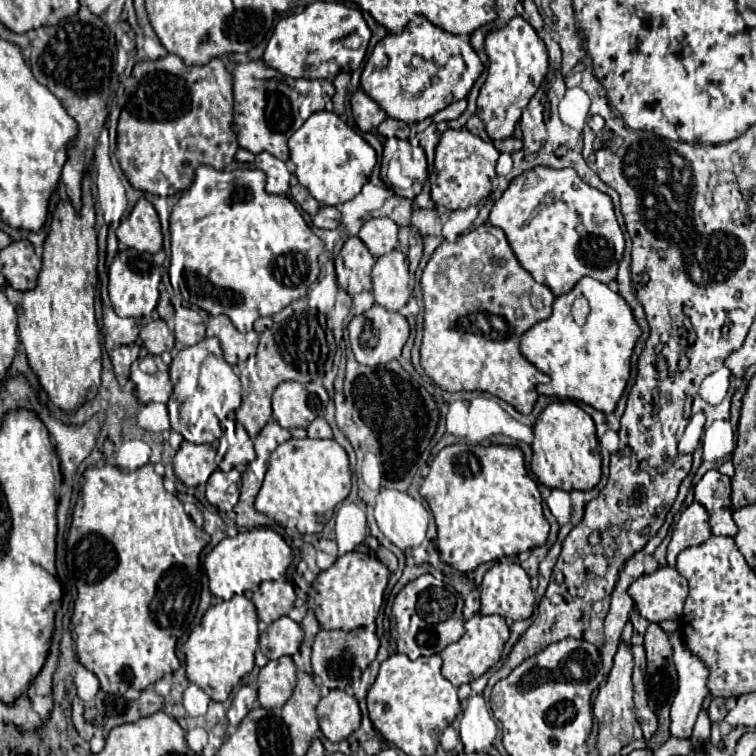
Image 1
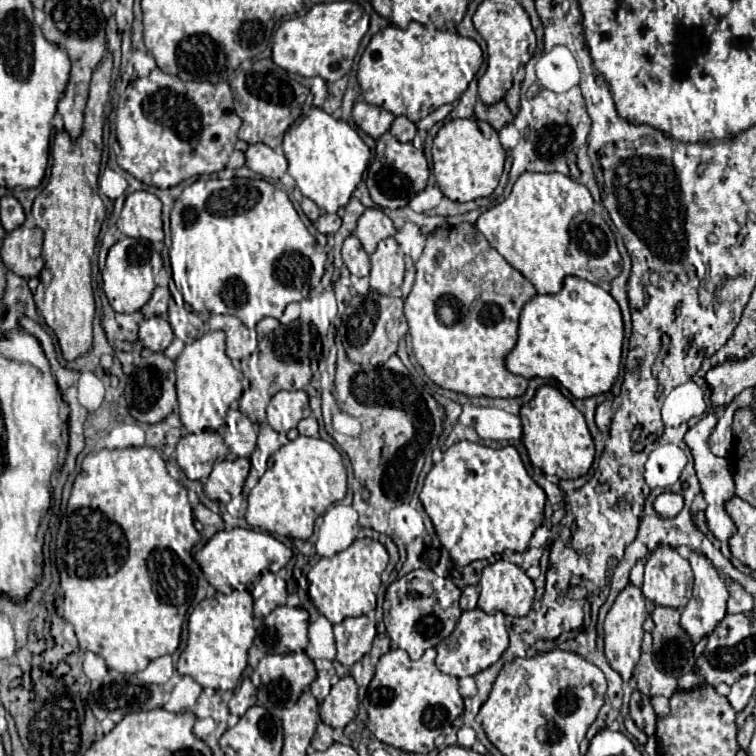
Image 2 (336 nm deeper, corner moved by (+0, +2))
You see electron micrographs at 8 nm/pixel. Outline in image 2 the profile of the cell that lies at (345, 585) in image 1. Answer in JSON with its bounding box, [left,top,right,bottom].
[308,538,388,624]

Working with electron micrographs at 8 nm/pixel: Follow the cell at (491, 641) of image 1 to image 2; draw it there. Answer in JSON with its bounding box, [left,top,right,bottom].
[436,608,508,678]

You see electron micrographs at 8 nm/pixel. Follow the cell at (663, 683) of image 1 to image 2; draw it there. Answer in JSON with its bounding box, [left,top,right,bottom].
[652,606,694,678]

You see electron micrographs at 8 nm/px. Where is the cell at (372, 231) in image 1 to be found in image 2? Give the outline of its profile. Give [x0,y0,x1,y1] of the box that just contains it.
[354,208,396,254]

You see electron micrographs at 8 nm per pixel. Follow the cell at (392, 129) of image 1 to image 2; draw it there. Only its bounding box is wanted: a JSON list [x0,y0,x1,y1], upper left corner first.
[390,116,416,142]

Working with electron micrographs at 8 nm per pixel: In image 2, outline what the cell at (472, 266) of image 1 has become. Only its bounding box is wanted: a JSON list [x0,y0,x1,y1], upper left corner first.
[404,222,536,398]

